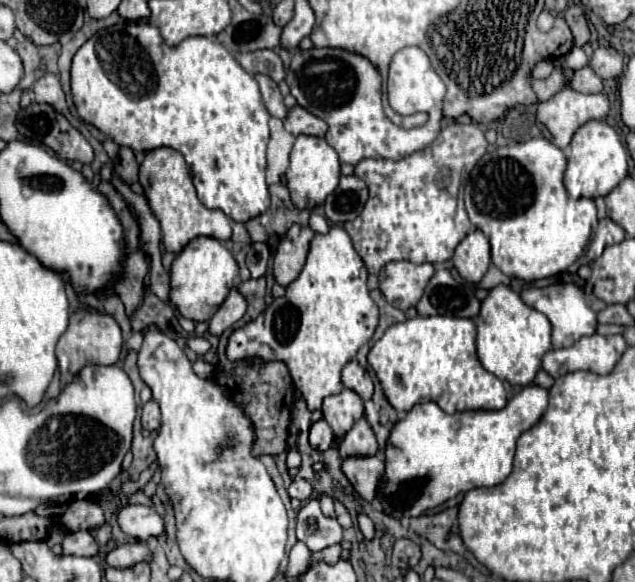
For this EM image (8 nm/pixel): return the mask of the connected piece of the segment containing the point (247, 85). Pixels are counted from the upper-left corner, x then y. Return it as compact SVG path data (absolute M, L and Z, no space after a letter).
M125 22L103 28L73 56L71 94L77 114L99 128L115 144L129 146L137 152L161 146L181 152L191 168L199 200L207 208L219 208L235 222L243 224L261 216L269 208L265 152L269 142L267 122L271 116L261 100L255 78L241 68L221 42L195 36L183 40L179 46L167 46L159 30L149 22Z

